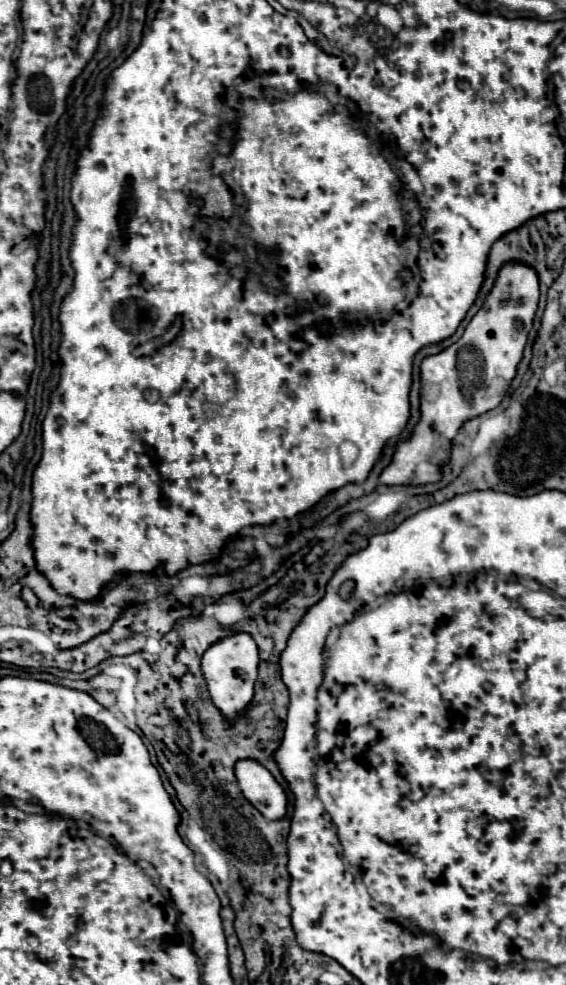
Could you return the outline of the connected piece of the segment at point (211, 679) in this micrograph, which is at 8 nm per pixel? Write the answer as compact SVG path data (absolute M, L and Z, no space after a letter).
M240 632L210 646L202 656L202 674L208 684L210 698L220 714L228 720L236 720L238 716L242 716L254 698L254 684L258 678L258 648L252 636Z

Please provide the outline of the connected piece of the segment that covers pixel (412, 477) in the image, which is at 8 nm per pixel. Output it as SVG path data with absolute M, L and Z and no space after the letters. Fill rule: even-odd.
M502 266L502 274L498 274L498 282L494 290L488 294L480 312L470 320L464 336L442 350L436 356L430 356L420 366L420 410L422 418L414 428L410 440L398 444L392 464L380 474L380 484L384 486L424 486L442 480L442 466L450 460L450 442L458 434L464 422L496 408L506 396L512 378L516 376L516 368L524 356L524 346L528 340L528 332L532 330L532 318L538 308L538 274L534 270L526 270L526 266ZM494 318L506 318L506 324L500 326Z

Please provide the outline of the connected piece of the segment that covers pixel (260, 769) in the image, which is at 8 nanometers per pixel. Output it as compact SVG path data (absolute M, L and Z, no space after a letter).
M242 760L236 766L236 778L244 796L268 820L282 820L288 810L288 796L278 780L258 762Z

